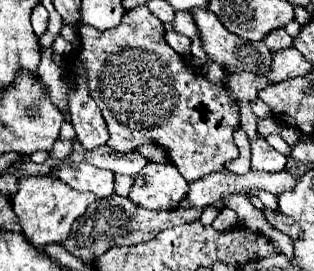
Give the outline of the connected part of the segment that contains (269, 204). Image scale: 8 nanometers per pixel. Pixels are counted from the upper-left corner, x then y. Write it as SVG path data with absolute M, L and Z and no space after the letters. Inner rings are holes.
M250 190L248 195L260 198L264 207L267 209L276 210L278 208L277 197L270 192L265 192L264 190Z

